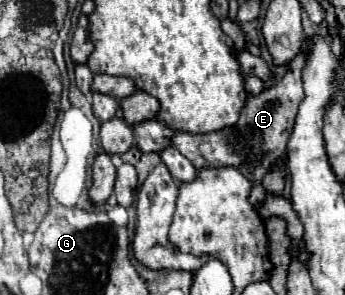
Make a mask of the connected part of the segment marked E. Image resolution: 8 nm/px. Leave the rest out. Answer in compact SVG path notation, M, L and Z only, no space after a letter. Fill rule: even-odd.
M299 53L285 77L269 87L263 89L259 95L249 95L245 101L245 107L241 109L241 117L233 127L225 127L221 131L213 133L177 133L173 137L173 147L177 147L197 169L207 167L239 167L241 173L253 183L261 183L265 173L269 173L279 159L285 159L285 147L289 141L289 135L293 131L297 107L303 99L303 85L301 85L301 71L305 65L305 53Z

